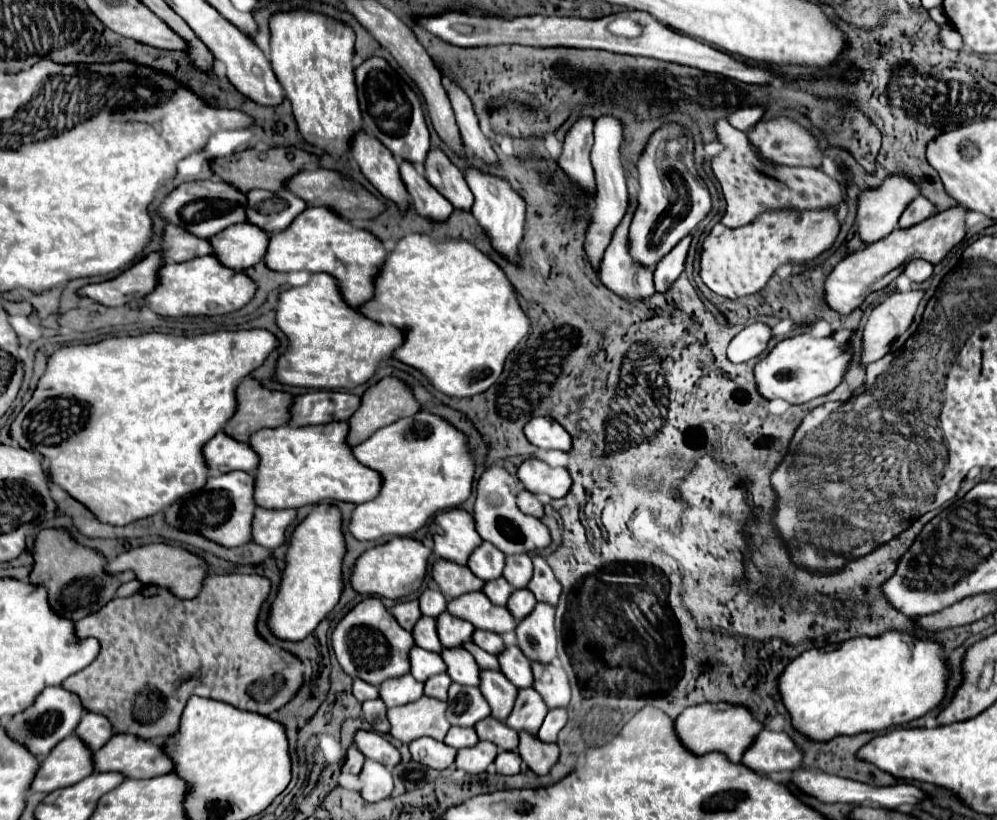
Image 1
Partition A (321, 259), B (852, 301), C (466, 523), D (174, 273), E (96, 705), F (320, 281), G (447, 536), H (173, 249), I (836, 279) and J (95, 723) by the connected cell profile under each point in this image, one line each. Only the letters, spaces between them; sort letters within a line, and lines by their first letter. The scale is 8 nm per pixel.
A
B I
C G
D
E
F
H
J

